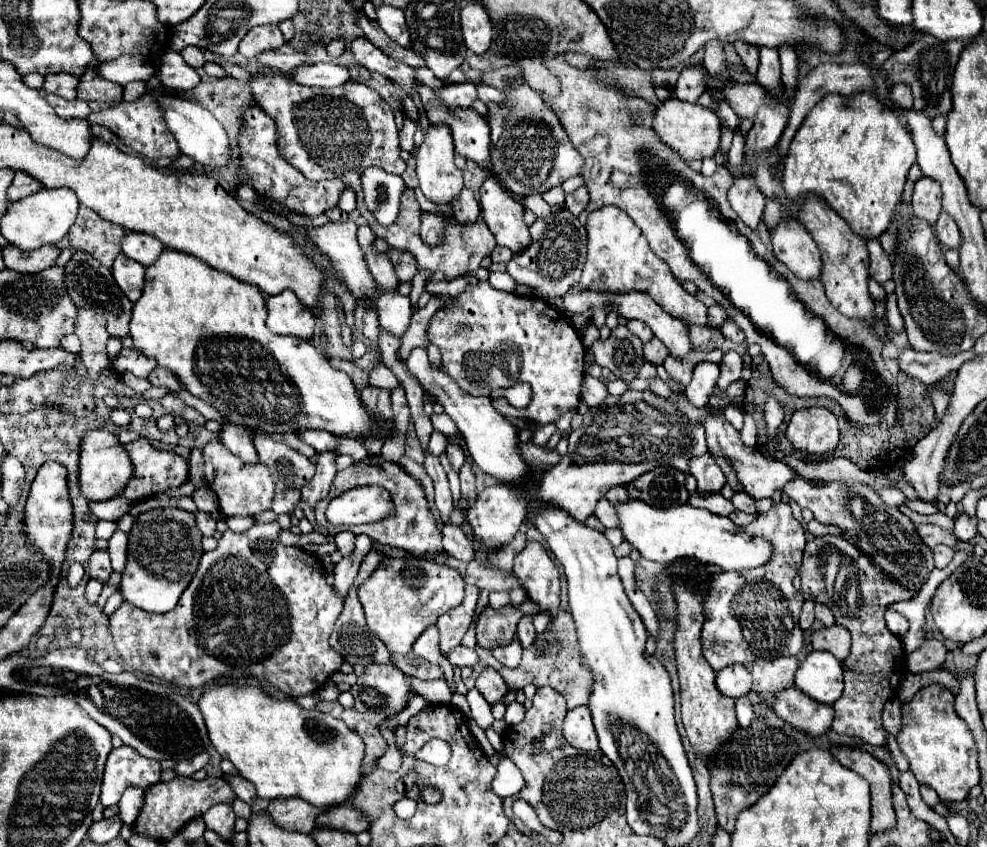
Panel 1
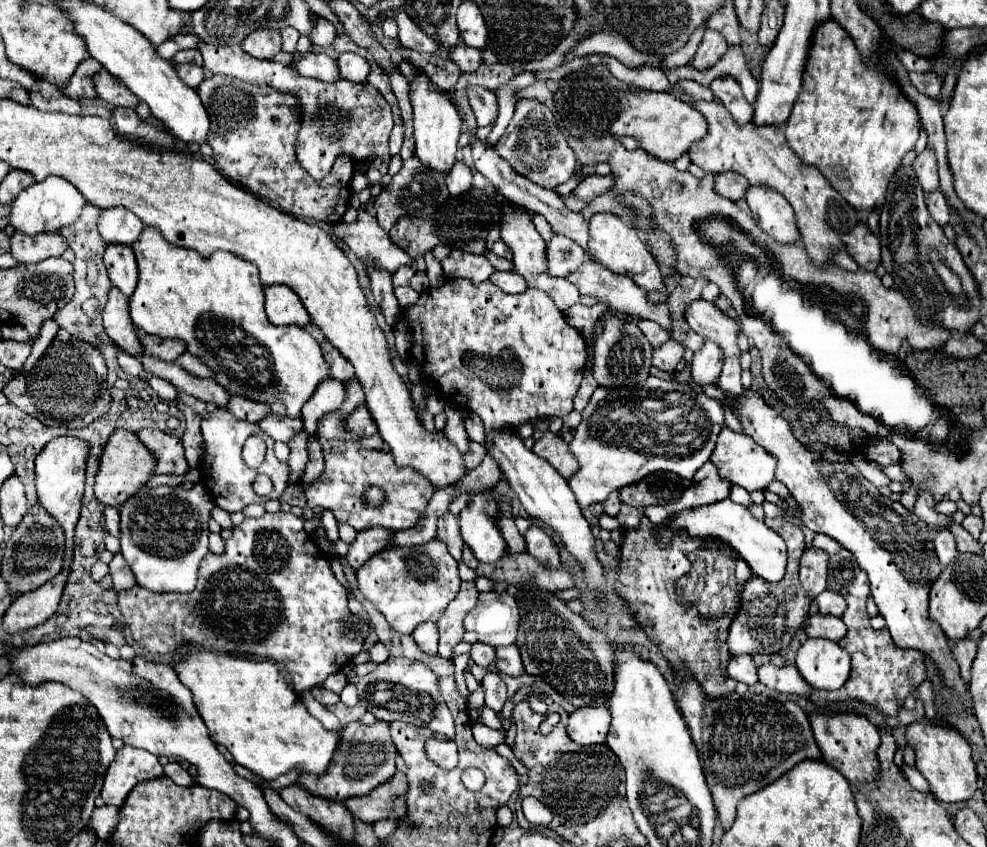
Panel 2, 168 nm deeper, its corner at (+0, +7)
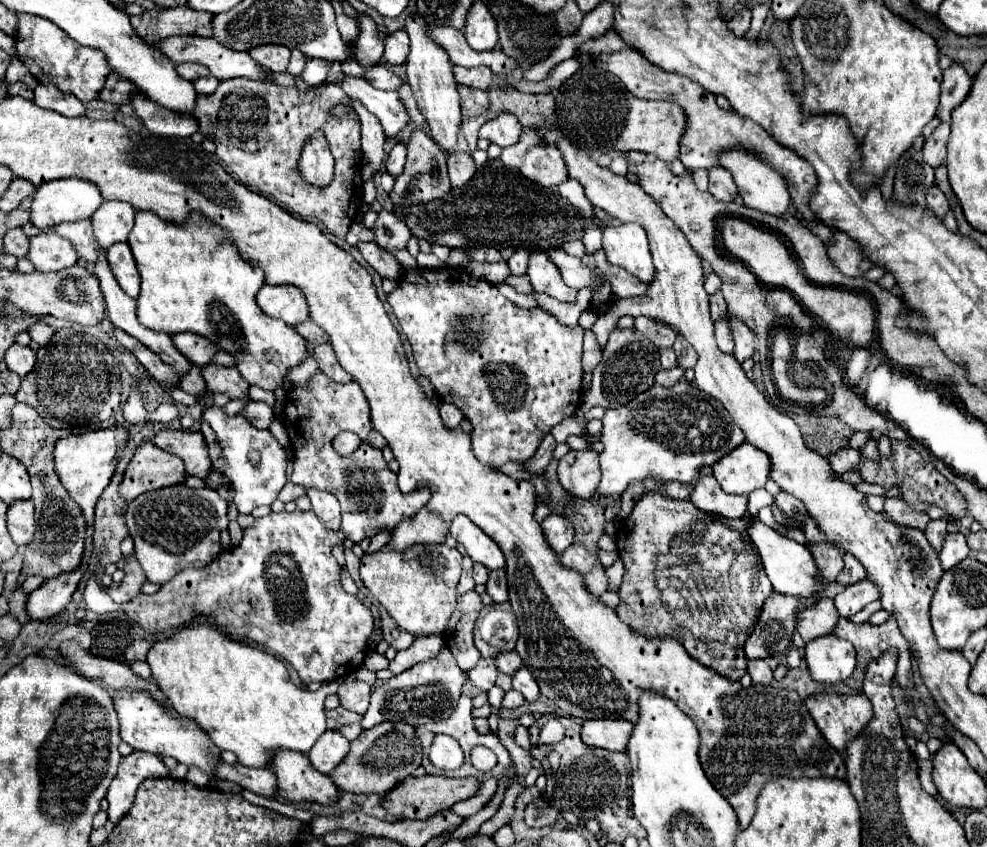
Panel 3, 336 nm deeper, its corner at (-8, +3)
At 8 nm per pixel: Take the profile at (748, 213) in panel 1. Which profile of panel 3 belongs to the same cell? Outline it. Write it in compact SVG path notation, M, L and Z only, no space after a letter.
M715 166L709 170L709 192L721 202L731 202L737 196L737 186L725 168Z

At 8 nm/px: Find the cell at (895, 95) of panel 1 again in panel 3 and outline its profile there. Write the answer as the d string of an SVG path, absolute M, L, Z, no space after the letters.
M953 64L943 72L943 84L941 84L941 100L937 108L937 118L941 122L951 120L951 112L955 106L959 106L971 88L971 76L965 72L961 64Z

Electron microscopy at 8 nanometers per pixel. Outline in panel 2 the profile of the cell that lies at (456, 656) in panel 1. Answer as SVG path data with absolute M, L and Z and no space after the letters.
M477 642L477 644L471 646L469 656L471 656L471 660L473 660L475 664L479 664L479 666L489 666L489 664L495 662L495 648Z

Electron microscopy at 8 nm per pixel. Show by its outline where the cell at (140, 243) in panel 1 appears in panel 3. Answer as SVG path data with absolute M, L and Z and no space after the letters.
M103 202L91 216L93 234L101 248L127 242L135 224L135 208L125 202Z

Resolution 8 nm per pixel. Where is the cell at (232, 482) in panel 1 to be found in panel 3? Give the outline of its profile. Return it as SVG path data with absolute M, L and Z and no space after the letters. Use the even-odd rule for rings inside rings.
M217 406L205 408L203 418L215 430L219 444L223 448L223 456L227 458L225 476L229 478L229 482L235 488L235 506L237 506L239 514L251 514L253 508L257 508L257 506L273 504L273 500L277 500L277 494L281 492L281 488L287 482L287 478L285 478L285 468L287 468L285 450L279 446L279 442L273 438L273 434L269 430L257 430L243 416L231 418ZM251 450L257 450L261 454L261 464L257 468L251 466L251 462L249 462Z

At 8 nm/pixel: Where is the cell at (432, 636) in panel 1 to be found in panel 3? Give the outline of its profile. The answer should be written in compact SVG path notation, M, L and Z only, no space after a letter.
M441 636L415 638L411 648L397 652L397 656L389 662L389 670L393 674L401 674L401 672L405 672L407 668L411 668L411 666L415 666L419 662L437 656L441 648L443 648L443 638Z

